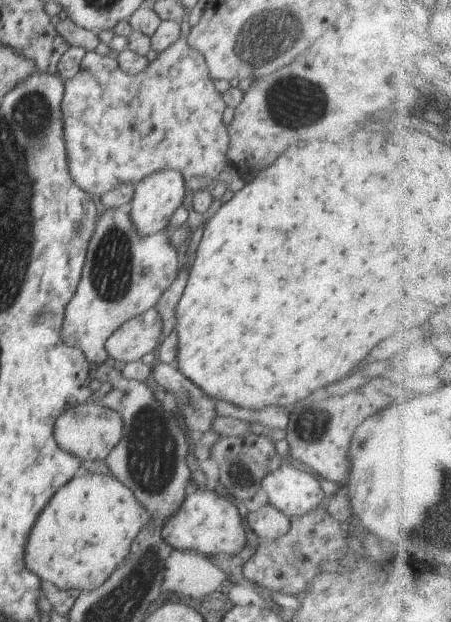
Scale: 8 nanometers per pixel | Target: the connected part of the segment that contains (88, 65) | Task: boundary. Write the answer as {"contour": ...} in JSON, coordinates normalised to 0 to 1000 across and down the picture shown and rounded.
{"contour":[[[401,59],[379,76],[353,84],[322,114],[308,121],[282,121],[268,114],[259,95],[242,88],[193,84],[175,117],[144,129],[144,153],[135,162],[140,214],[149,236],[149,272],[184,307],[226,318],[228,310],[259,304],[277,294],[308,294],[357,272],[392,272],[406,278],[415,310],[475,302],[488,278],[508,262],[508,214],[494,198],[499,162],[477,143],[448,85],[428,79]]]}

